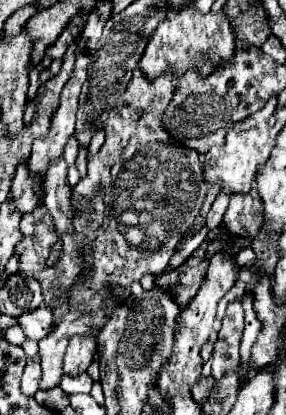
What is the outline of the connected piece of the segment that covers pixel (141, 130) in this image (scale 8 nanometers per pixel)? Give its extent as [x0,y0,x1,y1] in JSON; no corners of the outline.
[39,68,207,390]

